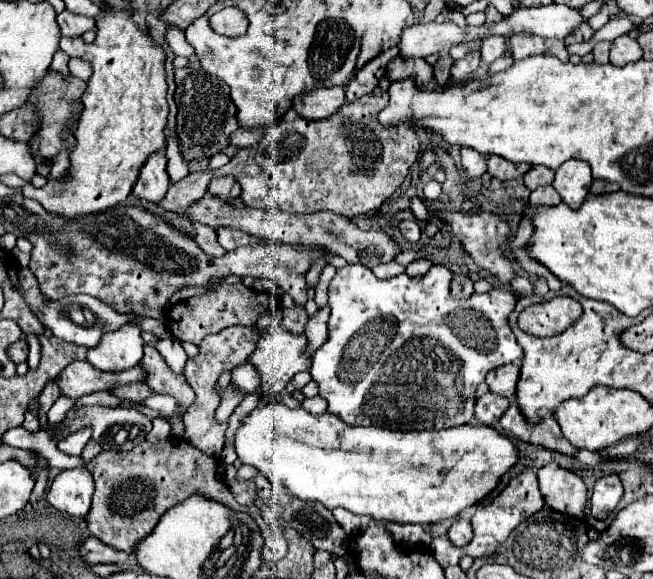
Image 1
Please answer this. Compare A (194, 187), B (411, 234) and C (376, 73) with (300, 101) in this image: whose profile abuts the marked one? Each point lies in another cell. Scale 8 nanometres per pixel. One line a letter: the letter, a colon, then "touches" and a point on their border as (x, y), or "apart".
A: touches (322, 118)
B: apart
C: touches (345, 94)

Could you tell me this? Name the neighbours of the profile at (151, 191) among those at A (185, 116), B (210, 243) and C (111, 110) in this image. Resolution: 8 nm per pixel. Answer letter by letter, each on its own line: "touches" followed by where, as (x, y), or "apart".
A: apart
B: apart
C: touches (142, 167)

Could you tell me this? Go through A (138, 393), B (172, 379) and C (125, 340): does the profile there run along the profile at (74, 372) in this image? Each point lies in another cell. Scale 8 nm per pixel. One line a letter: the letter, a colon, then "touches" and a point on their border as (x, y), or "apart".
A: touches (129, 384)
B: touches (145, 372)
C: touches (110, 371)

